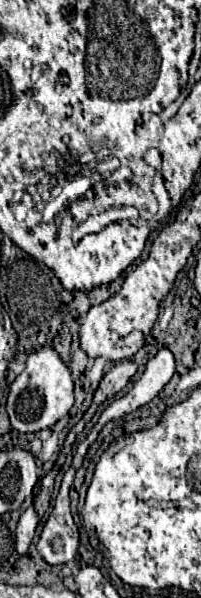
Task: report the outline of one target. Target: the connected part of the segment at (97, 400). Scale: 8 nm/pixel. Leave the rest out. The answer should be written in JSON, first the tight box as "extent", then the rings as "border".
{"extent":[83,360,137,424],"border":[[[121,360],[121,362],[117,362],[117,364],[103,376],[99,388],[95,390],[93,402],[91,402],[89,410],[87,410],[85,416],[83,416],[83,422],[87,424],[87,422],[91,420],[91,416],[95,414],[95,410],[97,410],[97,406],[99,406],[101,402],[109,400],[109,398],[115,396],[119,390],[123,390],[135,372],[137,372],[137,364],[135,364],[135,362],[131,362],[131,360]]]}

